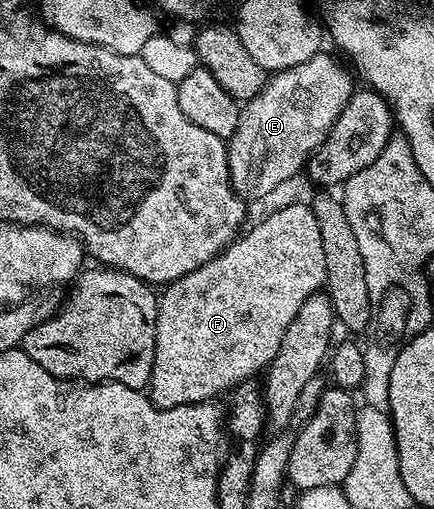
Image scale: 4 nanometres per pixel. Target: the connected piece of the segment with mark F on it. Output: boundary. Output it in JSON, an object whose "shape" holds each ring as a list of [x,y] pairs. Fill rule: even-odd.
{"shape":[[[310,204],[287,205],[245,233],[236,236],[209,263],[172,281],[158,298],[149,396],[159,409],[210,402],[230,385],[241,384],[258,369],[259,372],[266,370],[277,355],[277,347],[281,347],[281,339],[285,339],[285,331],[289,323],[293,323],[293,315],[297,315],[301,303],[324,288],[327,273],[325,252],[321,247],[321,227],[317,227],[317,215]]]}

